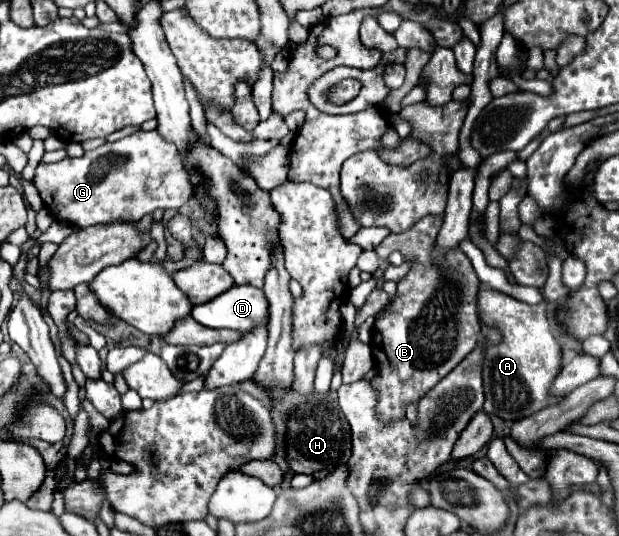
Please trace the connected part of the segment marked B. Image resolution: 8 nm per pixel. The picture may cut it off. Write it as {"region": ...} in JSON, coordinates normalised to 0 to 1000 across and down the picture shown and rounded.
{"region":[[[685,403],[662,429],[630,437],[606,465],[616,485],[641,466],[656,485],[669,485],[666,504],[643,526],[643,552],[627,571],[624,586],[607,597],[601,623],[601,660],[607,675],[607,701],[601,720],[614,731],[614,780],[640,784],[656,776],[656,754],[675,750],[695,724],[701,724],[727,690],[740,683],[775,634],[775,593],[769,578],[769,549],[775,522],[750,470],[730,466],[711,496],[701,500],[695,466],[714,422],[714,403]]]}

